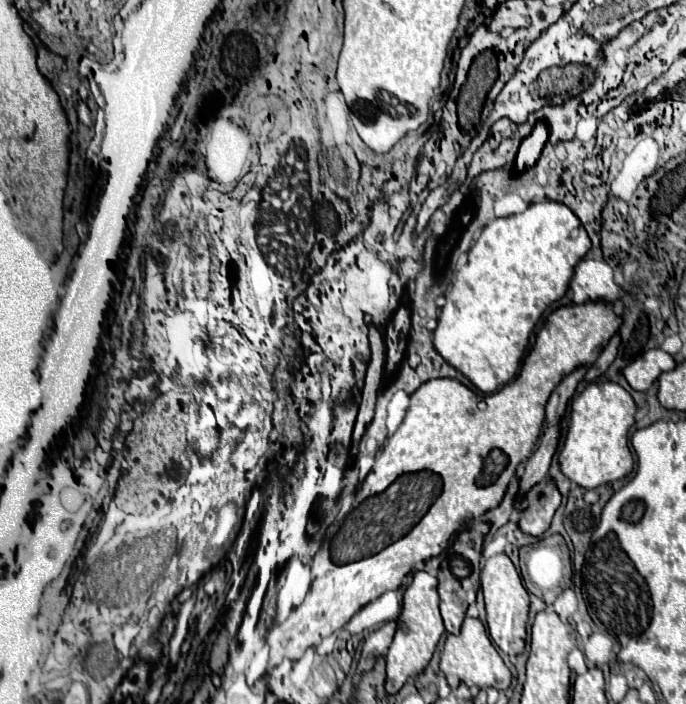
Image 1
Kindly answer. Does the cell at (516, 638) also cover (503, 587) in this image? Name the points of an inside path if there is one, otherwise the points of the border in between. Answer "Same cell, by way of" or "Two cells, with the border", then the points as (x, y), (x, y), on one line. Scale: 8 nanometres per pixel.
Same cell, by way of (512, 638), (508, 623)

